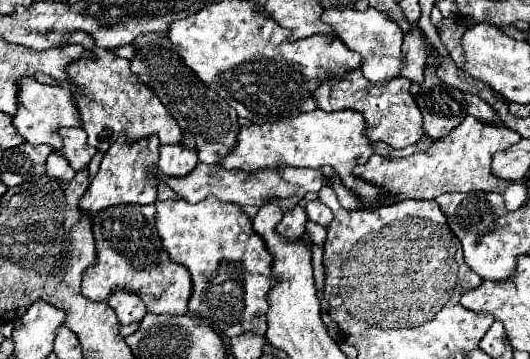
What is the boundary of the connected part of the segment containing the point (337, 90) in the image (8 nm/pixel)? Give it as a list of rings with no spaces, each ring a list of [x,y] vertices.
[[[350,70],[336,82],[328,80],[320,84],[320,88],[316,90],[316,100],[318,106],[326,112],[336,112],[344,108],[362,112],[366,118],[366,132],[372,142],[382,140],[392,148],[406,148],[418,144],[424,138],[420,108],[410,94],[410,80],[406,78],[394,78],[384,86],[374,86],[370,84],[370,80],[366,80],[366,76],[362,76],[360,70]]]

